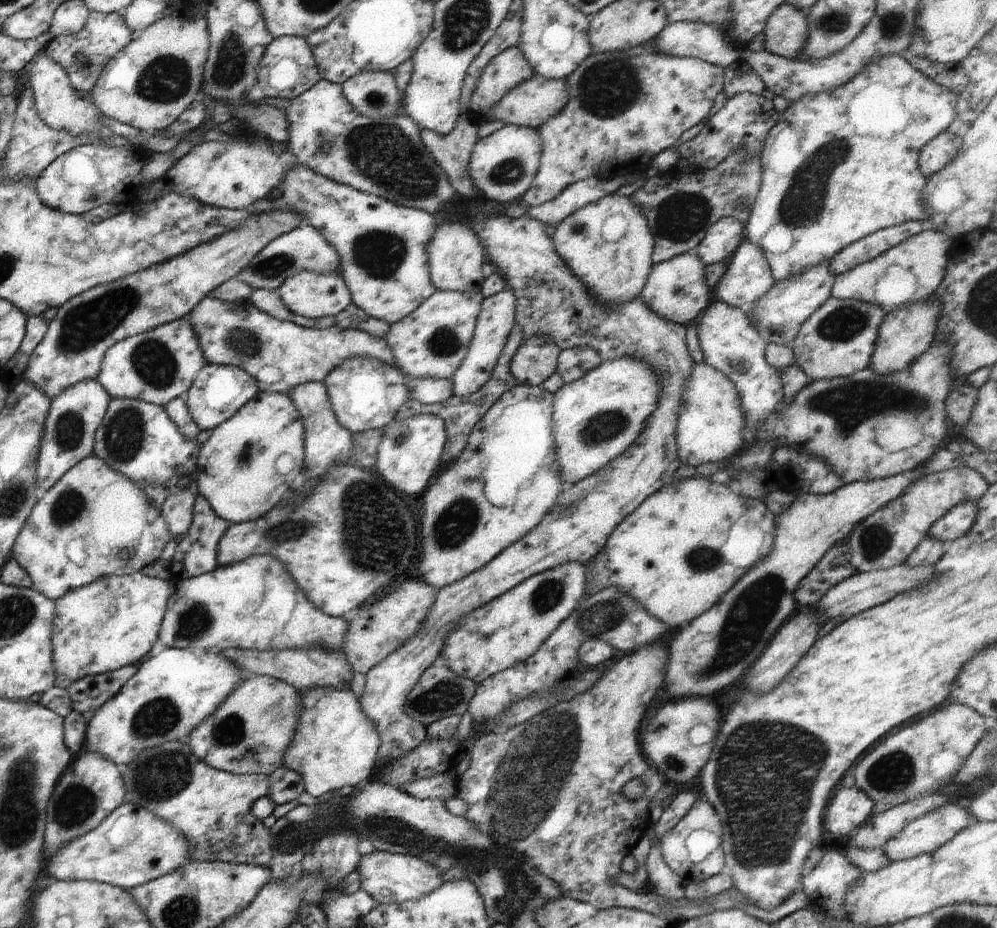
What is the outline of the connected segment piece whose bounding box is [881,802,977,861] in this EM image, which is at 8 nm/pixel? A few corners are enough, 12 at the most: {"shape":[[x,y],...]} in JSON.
{"shape":[[957,802],[909,822],[881,849],[930,854],[976,821]]}

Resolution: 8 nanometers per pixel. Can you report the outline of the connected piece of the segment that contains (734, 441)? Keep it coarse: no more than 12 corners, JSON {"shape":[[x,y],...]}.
{"shape":[[694,363],[677,416],[682,464],[725,463],[741,451],[735,386]]}

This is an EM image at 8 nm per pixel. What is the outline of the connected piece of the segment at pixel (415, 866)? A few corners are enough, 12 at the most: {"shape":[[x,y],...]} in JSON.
{"shape":[[362,855],[360,890],[379,904],[416,900],[444,883],[412,855]]}

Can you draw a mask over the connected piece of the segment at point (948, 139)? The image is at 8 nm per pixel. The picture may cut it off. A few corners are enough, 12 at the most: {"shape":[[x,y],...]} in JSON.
{"shape":[[941,132],[920,151],[920,172],[940,172],[962,146],[962,134]]}

